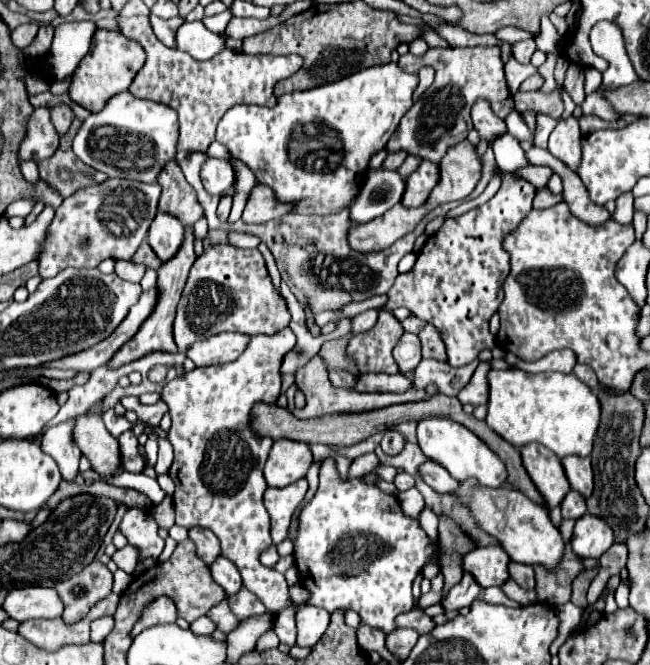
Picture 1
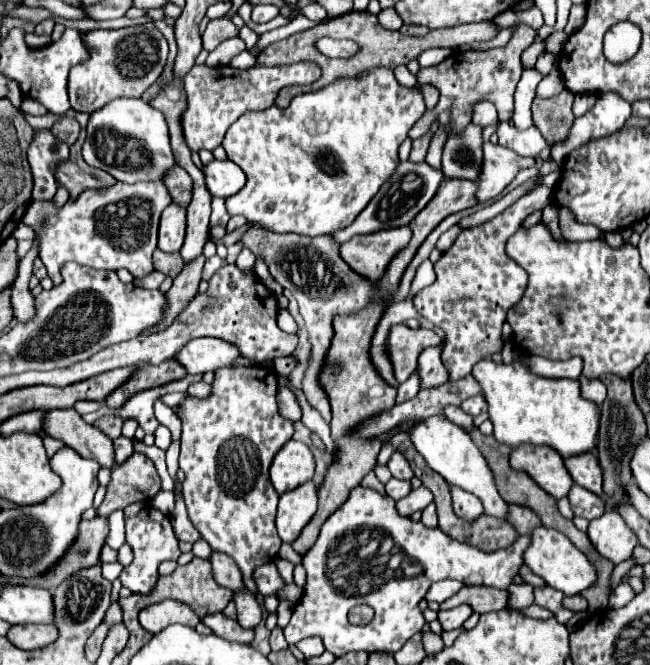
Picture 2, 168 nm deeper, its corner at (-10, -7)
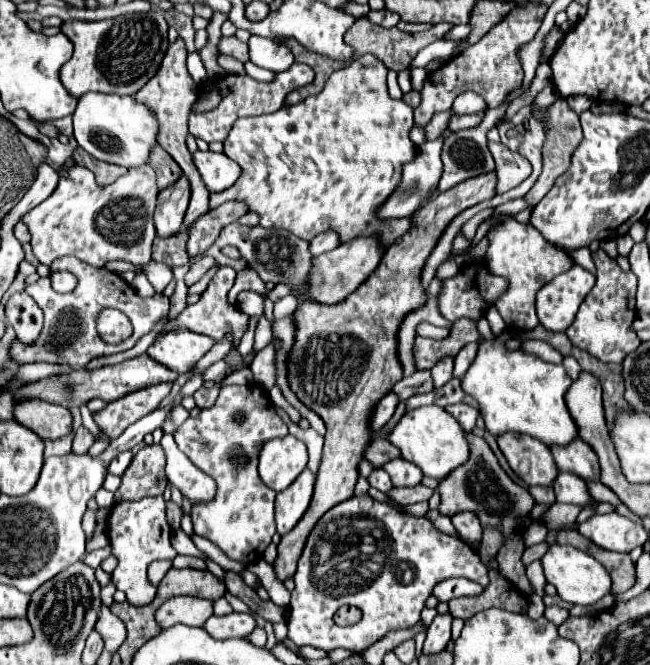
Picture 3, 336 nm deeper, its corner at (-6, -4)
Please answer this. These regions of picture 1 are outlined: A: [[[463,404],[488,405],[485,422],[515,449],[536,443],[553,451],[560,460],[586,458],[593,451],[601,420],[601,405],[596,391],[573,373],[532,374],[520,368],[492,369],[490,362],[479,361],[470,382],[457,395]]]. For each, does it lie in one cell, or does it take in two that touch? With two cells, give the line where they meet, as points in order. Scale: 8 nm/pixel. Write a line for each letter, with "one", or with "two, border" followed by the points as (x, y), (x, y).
A: two, border (492, 369), (487, 374), (487, 403)

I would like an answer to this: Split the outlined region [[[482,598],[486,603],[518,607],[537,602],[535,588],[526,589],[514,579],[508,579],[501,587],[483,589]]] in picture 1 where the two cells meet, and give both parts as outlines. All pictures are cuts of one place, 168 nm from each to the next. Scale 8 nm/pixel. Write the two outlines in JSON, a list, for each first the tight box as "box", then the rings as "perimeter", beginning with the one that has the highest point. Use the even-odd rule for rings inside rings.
[{"box":[501,579,537,606],"perimeter":[[[508,579],[501,588],[505,595],[507,595],[509,599],[517,601],[519,606],[531,605],[531,603],[537,602],[535,588],[526,589],[520,586],[514,579]]]},{"box":[482,587,519,608],"perimeter":[[[489,587],[483,589],[482,598],[484,601],[486,601],[486,603],[490,604],[506,605],[514,608],[519,606],[517,601],[509,599],[508,596],[505,595],[501,587]]]}]

